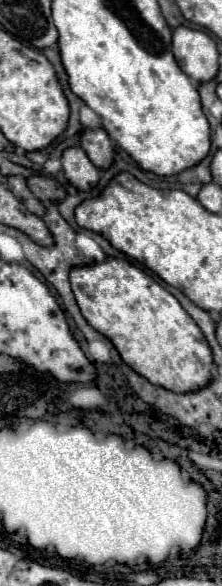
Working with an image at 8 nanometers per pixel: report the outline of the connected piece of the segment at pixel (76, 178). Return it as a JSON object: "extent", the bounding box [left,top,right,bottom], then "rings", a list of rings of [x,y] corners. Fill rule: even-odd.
{"extent":[62,148,100,190],"rings":[[[68,148],[62,152],[62,170],[68,182],[80,190],[90,190],[96,186],[100,170],[90,162],[86,152],[78,148]]]}

